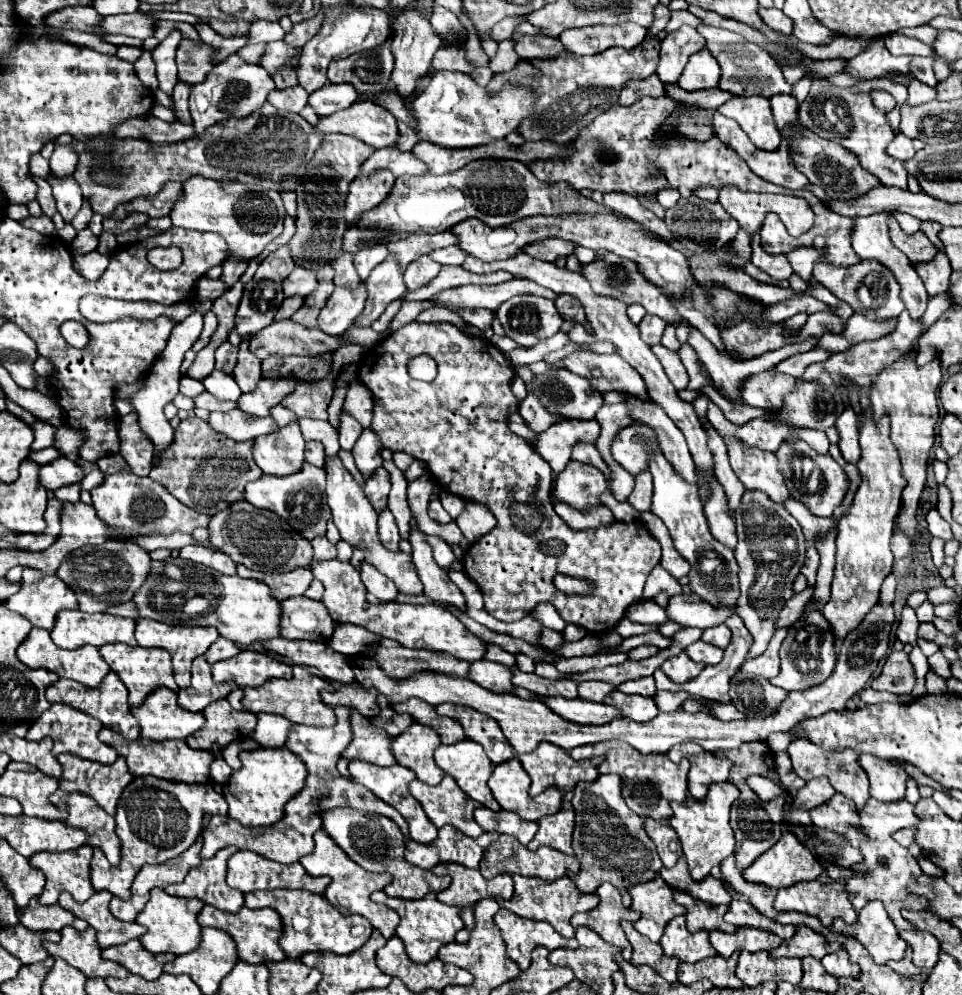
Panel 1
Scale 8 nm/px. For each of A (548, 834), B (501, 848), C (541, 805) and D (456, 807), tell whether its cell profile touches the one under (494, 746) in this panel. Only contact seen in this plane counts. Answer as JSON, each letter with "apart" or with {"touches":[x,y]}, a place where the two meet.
{"A":"apart","B":"apart","C":{"touches":[505,760]},"D":"apart"}

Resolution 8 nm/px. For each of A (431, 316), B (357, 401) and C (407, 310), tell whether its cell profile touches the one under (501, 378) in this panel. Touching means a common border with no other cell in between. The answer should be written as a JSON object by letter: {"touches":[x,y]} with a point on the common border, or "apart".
{"A":{"touches":[441,322]},"B":{"touches":[371,398]},"C":{"touches":[401,327]}}

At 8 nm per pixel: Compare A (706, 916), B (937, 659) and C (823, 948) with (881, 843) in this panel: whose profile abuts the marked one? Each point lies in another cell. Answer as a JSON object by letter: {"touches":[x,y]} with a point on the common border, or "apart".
{"A":"apart","B":"apart","C":"apart"}

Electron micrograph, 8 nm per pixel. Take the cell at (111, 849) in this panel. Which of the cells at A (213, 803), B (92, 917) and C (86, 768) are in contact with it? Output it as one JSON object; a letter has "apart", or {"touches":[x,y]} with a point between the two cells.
{"A":{"touches":[120,846]},"B":"apart","C":{"touches":[91,798]}}

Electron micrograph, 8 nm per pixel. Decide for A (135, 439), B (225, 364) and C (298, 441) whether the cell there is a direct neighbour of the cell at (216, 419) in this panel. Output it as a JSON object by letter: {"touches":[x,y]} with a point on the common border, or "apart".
{"A":"apart","B":"apart","C":{"touches":[267,433]}}

